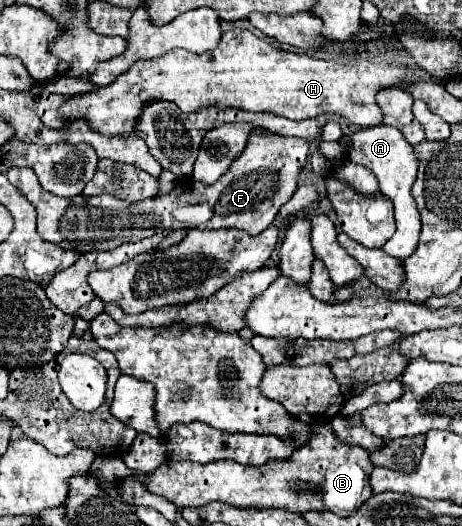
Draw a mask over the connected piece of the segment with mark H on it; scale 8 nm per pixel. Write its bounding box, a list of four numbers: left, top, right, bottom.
[58,28,432,138]

